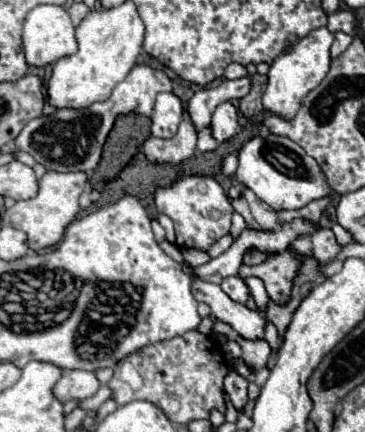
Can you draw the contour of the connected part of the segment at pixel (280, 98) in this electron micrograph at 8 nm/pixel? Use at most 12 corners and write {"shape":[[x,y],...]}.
{"shape":[[327,27],[291,43],[267,73],[263,107],[295,117],[327,75]]}

